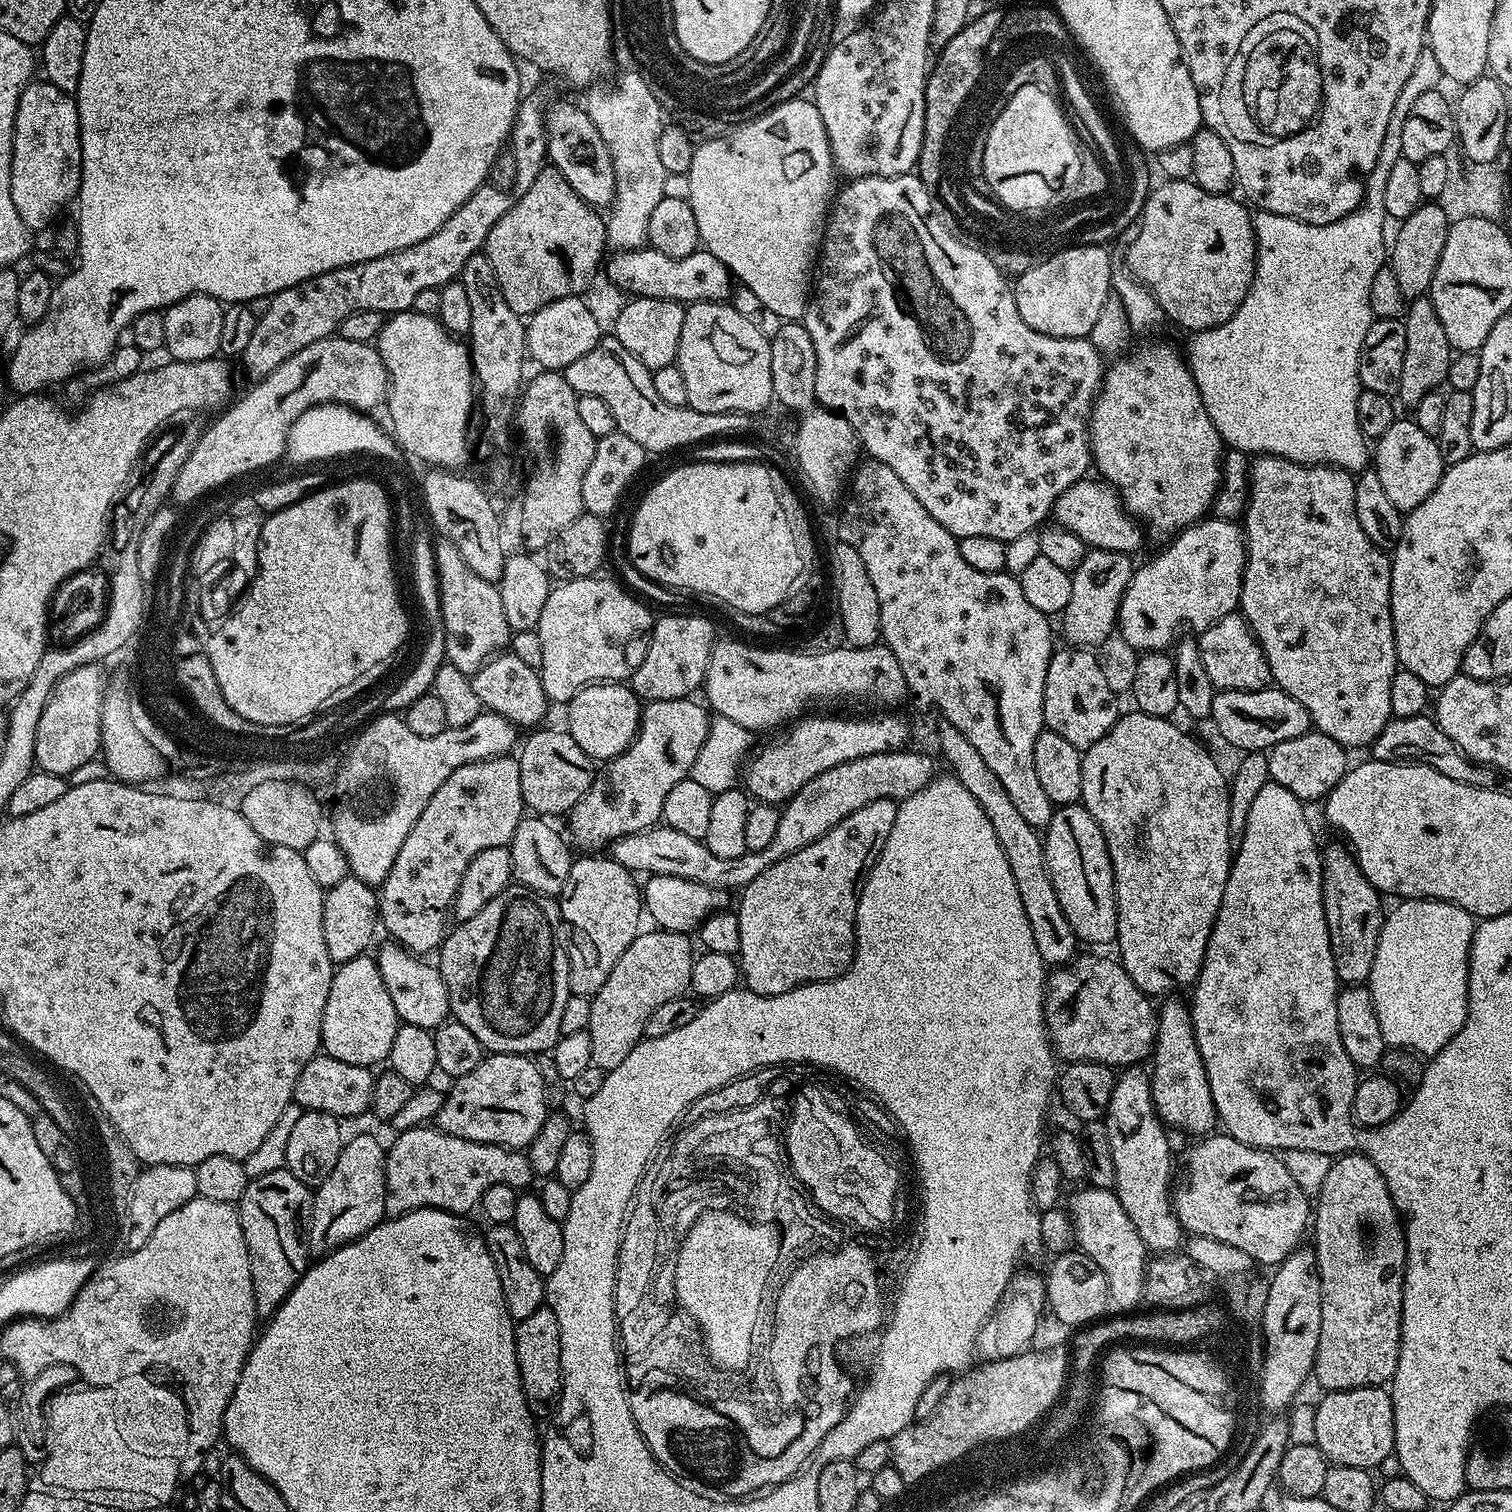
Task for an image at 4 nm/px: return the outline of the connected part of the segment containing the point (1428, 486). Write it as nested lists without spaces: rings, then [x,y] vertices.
[[[1396,418],[1393,424],[1374,444],[1374,467],[1390,502],[1398,506],[1402,514],[1413,512],[1438,486],[1446,467],[1436,445],[1436,438],[1426,434],[1415,419]]]

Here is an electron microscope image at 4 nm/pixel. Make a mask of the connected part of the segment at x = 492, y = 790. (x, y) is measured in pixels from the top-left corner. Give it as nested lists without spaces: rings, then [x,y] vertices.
[[[515,755],[495,756],[458,766],[458,770],[454,770],[454,774],[450,774],[450,778],[446,778],[438,790],[434,790],[434,798],[426,802],[426,810],[418,814],[418,822],[414,822],[414,830],[406,834],[406,842],[402,842],[402,850],[398,850],[394,866],[390,866],[390,874],[379,885],[378,920],[383,931],[385,928],[395,943],[413,954],[435,953],[450,931],[449,909],[462,882],[462,874],[466,874],[470,862],[474,862],[482,850],[511,844],[514,830],[518,830],[518,822],[525,815],[522,774],[519,759]]]

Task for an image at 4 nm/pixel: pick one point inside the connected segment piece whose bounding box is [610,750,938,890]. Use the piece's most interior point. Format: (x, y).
(809, 814)

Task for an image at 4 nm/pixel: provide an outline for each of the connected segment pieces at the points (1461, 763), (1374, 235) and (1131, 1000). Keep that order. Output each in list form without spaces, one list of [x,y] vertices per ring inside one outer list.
[[[1428,714],[1389,720],[1382,734],[1378,734],[1378,738],[1370,745],[1370,756],[1373,760],[1395,764],[1425,764],[1454,778],[1454,782],[1473,784],[1479,788],[1496,788],[1498,784],[1497,773],[1483,764],[1475,764],[1469,756],[1462,754],[1460,747],[1446,738],[1435,719]]]
[[[1431,50],[1418,54],[1418,62],[1414,62],[1414,70],[1410,70],[1410,78],[1402,90],[1398,90],[1398,98],[1394,98],[1394,111],[1390,114],[1390,126],[1386,126],[1386,138],[1382,138],[1382,150],[1378,150],[1378,162],[1374,162],[1374,170],[1370,170],[1368,182],[1364,190],[1364,200],[1359,208],[1348,216],[1343,216],[1338,222],[1329,224],[1307,224],[1282,214],[1257,211],[1254,216],[1256,230],[1256,273],[1252,279],[1246,298],[1238,306],[1238,310],[1226,322],[1218,326],[1197,332],[1191,338],[1186,348],[1188,369],[1192,372],[1194,382],[1198,386],[1198,394],[1202,394],[1202,406],[1206,406],[1206,414],[1210,414],[1210,422],[1214,422],[1214,430],[1218,430],[1220,439],[1229,449],[1245,454],[1261,456],[1277,456],[1299,464],[1331,464],[1333,468],[1344,468],[1347,472],[1359,474],[1370,464],[1370,440],[1364,436],[1358,424],[1358,398],[1362,391],[1358,362],[1362,354],[1362,342],[1366,342],[1366,330],[1370,330],[1374,319],[1370,310],[1370,286],[1374,282],[1374,274],[1386,264],[1386,236],[1384,240],[1384,224],[1386,225],[1386,202],[1382,202],[1382,193],[1386,190],[1386,177],[1394,162],[1402,158],[1402,126],[1406,118],[1410,118],[1410,109],[1414,107],[1418,94],[1437,91],[1441,87],[1442,77],[1438,58],[1434,58]]]
[[[1080,954],[1067,966],[1057,967],[1047,973],[1044,985],[1044,1025],[1048,1028],[1053,1053],[1061,1061],[1089,1060],[1107,1064],[1113,1070],[1123,1070],[1129,1066],[1143,1065],[1151,1057],[1156,1047],[1157,1009],[1130,978],[1130,974],[1126,974],[1124,965],[1112,960]]]

